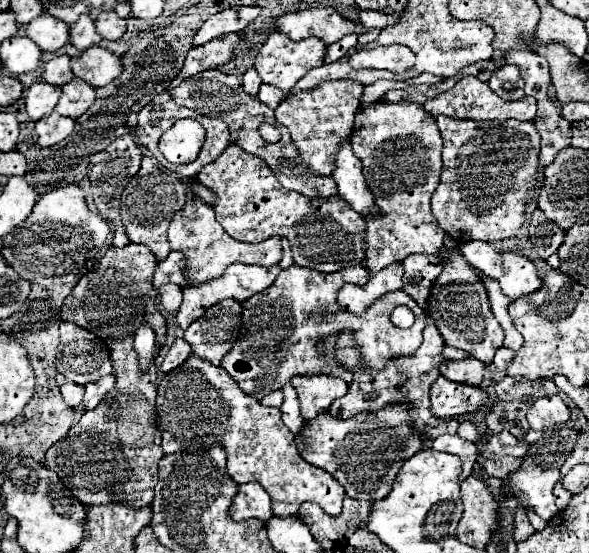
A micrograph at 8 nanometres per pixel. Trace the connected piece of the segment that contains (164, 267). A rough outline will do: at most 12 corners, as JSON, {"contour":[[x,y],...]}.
{"contour":[[170,251],[158,261],[152,283],[156,289],[164,283],[186,285],[182,277],[184,257]]}

